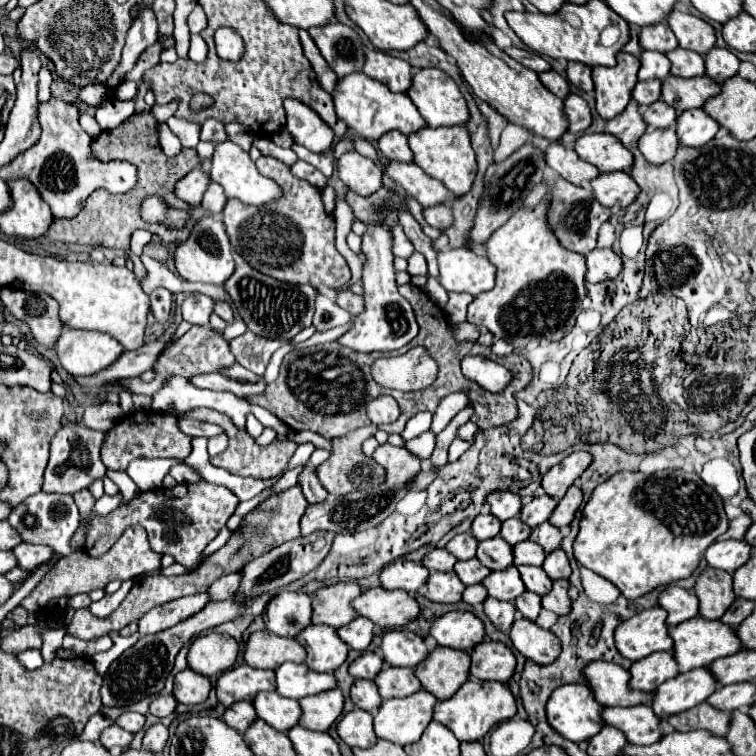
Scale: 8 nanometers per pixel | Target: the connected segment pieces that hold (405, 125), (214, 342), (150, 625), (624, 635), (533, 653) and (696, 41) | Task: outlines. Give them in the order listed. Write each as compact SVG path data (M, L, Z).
M362 72L338 80L338 86L334 90L334 106L338 116L348 124L350 132L368 142L376 142L384 132L390 130L400 130L402 134L410 136L412 132L418 132L420 128L428 126L408 94L394 94L388 86L380 84L378 80L372 80Z
M192 326L190 332L186 332L174 346L170 346L154 364L154 370L158 372L158 376L150 382L133 382L131 378L121 380L120 384L130 388L136 394L146 394L152 396L156 390L162 388L162 382L168 376L198 376L198 374L208 374L208 372L222 372L224 368L230 368L234 364L234 356L228 348L228 342L222 338L222 334L214 332L210 326Z
M204 592L204 594L186 596L186 598L178 598L178 600L162 604L162 606L156 606L140 618L138 632L140 632L140 636L146 636L146 634L156 634L166 628L172 628L178 622L186 620L188 616L200 612L206 606L206 602L208 602L208 594Z
M656 606L622 622L620 628L616 628L618 652L632 662L642 660L658 650L670 652L674 648L674 640L668 634L666 616L668 614L664 608Z
M518 618L512 624L510 640L518 652L542 666L554 662L562 652L560 638L556 638L554 632L544 630L526 618Z
M674 10L666 22L672 28L678 44L686 50L694 50L704 56L716 44L714 28L698 16Z

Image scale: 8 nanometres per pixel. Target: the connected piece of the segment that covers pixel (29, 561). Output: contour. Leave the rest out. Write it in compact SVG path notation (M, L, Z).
M28 542L18 544L12 552L18 558L18 566L26 568L26 570L34 570L36 566L50 560L54 554L54 550L48 546L36 546L36 544L28 544Z

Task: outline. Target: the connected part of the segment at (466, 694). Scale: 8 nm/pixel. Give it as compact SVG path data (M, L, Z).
M468 680L466 684L460 686L460 690L450 700L438 702L434 706L434 720L450 728L460 742L482 740L492 730L492 726L510 720L514 714L516 714L516 698L512 696L510 688L504 686L502 682Z

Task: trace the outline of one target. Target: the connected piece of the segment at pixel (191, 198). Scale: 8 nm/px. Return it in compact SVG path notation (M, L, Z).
M194 168L176 184L176 196L182 198L186 204L200 204L204 192L210 186L210 174L202 168Z

